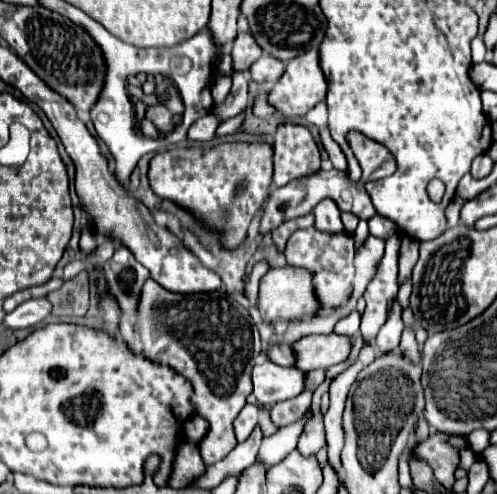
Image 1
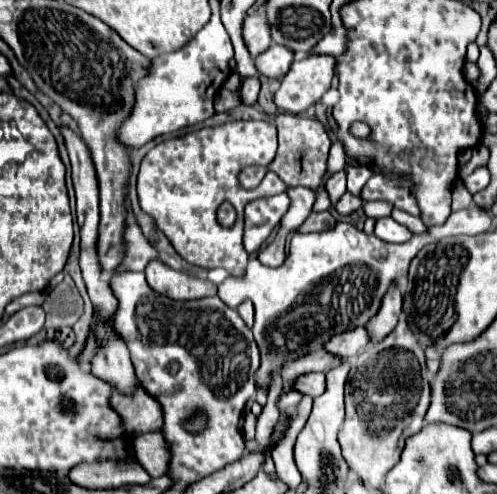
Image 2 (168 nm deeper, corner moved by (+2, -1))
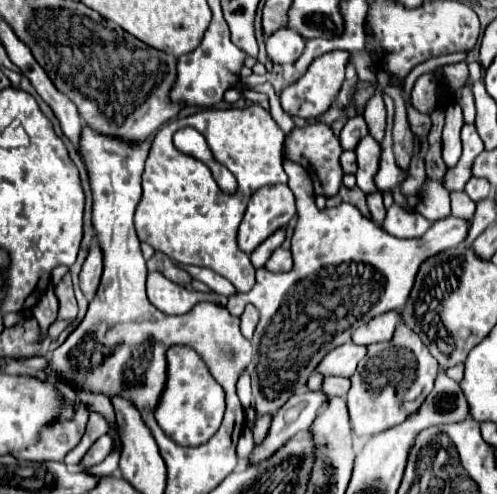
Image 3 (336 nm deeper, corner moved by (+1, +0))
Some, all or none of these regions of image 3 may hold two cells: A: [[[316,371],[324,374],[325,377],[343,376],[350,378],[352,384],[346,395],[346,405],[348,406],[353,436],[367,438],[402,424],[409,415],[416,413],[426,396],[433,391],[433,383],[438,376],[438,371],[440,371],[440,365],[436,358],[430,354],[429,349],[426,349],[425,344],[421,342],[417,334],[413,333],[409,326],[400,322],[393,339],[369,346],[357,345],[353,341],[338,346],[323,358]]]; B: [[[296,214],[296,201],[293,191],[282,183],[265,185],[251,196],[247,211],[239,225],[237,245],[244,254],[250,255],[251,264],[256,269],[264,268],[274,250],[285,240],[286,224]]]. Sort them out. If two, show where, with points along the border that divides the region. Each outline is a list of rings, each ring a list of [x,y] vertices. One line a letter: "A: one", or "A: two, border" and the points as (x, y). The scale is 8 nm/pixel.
A: two, border (368, 346), (367, 352), (360, 359), (350, 377)
B: two, border (285, 225), (283, 224), (273, 231), (250, 255)

